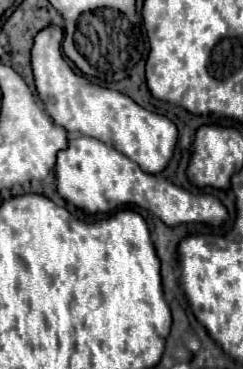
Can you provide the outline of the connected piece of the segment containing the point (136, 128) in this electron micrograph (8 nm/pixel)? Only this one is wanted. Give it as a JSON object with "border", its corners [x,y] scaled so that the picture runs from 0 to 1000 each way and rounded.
{"border":[[[206,62],[140,95],[140,117],[123,133],[123,176],[148,252],[198,295],[206,317],[272,355],[461,388],[461,398],[510,409],[527,431],[560,431],[560,442],[576,442],[593,463],[658,469],[708,431],[724,398],[724,339],[691,317],[576,290],[527,257],[412,236],[362,220],[346,203],[313,198],[263,160],[255,106],[255,79]]]}

